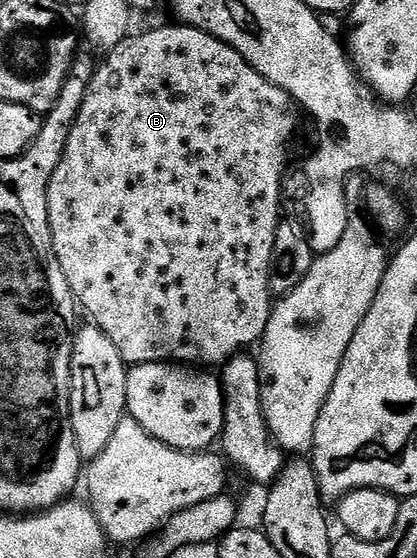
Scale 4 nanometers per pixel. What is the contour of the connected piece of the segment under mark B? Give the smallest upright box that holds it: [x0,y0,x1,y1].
[48,24,301,367]

